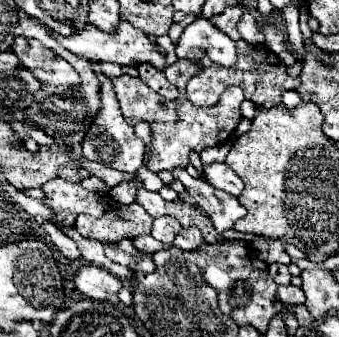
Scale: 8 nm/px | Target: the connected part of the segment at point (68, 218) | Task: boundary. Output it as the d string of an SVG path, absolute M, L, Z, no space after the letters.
M52 179L44 183L46 199L44 203L54 211L60 225L72 227L76 217L86 213L92 217L102 217L110 211L110 197L100 193L90 193L78 183L64 179Z

